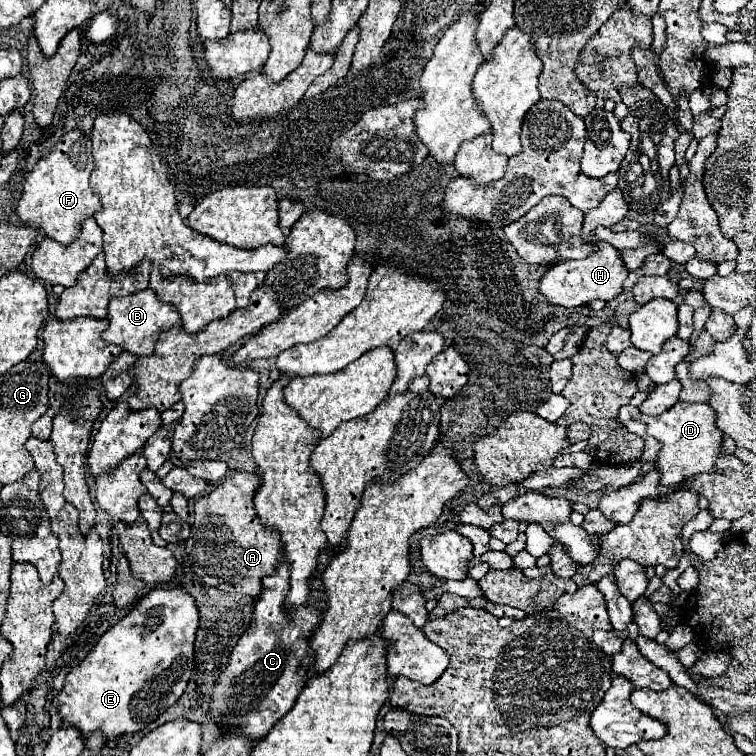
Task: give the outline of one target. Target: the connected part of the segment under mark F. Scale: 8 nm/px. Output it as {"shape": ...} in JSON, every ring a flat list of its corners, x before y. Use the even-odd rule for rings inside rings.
{"shape":[[72,130,52,148,50,154,38,160,32,172,28,172,24,190,18,202,18,218,26,224,34,224,46,232,46,236,60,244,70,244,78,238,80,224,86,216,98,210,98,194,90,186,92,172,92,144,90,136,80,130]]}

